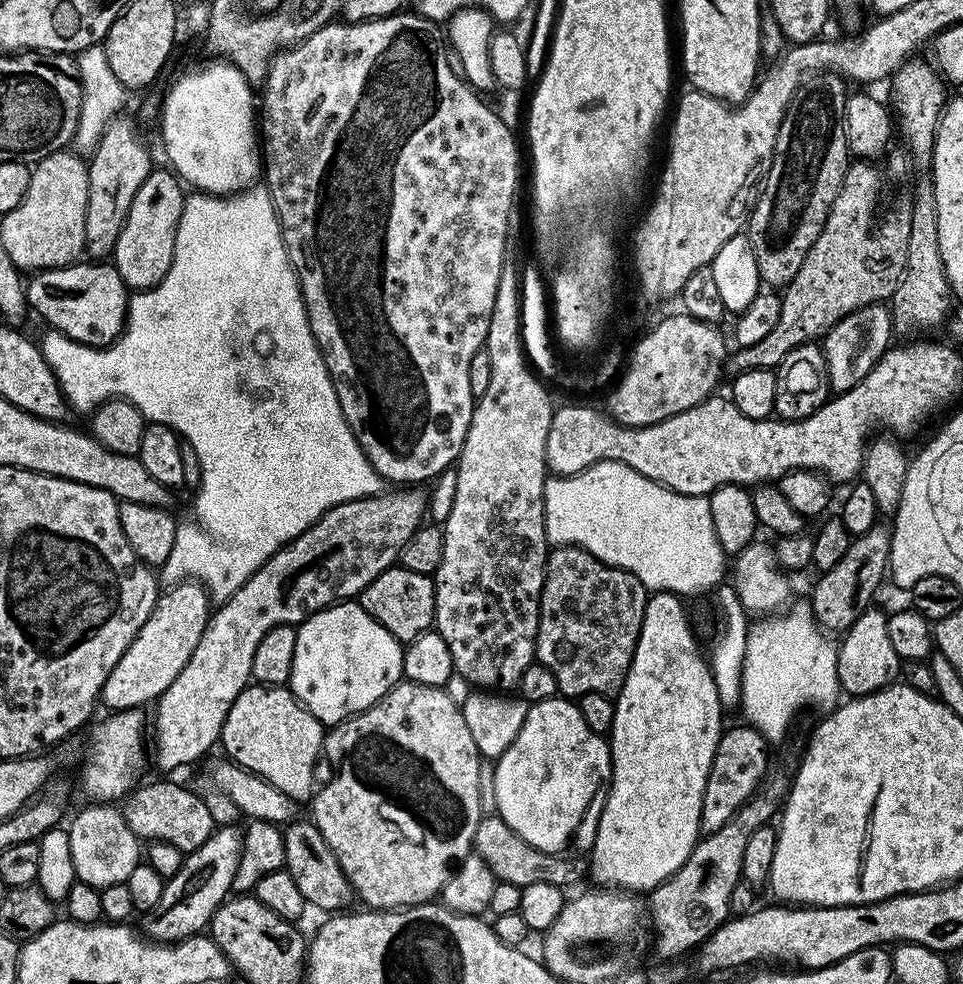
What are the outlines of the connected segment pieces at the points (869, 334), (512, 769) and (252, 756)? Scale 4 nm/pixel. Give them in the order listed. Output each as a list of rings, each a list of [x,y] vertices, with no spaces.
[[[871,304],[868,307],[859,308],[836,323],[822,340],[824,357],[826,358],[827,364],[829,389],[833,393],[839,394],[856,386],[877,364],[882,354],[891,347],[891,336],[894,336],[891,309],[884,304]]]
[[[557,698],[531,705],[526,714],[526,722],[522,722],[522,730],[518,730],[518,738],[514,738],[514,742],[510,742],[506,754],[502,754],[500,759],[495,761],[494,767],[496,769],[496,773],[494,774],[496,811],[506,822],[506,826],[510,826],[510,830],[514,830],[514,834],[526,838],[526,842],[530,842],[530,846],[534,846],[543,852],[563,853],[567,849],[564,847],[572,839],[576,839],[578,847],[584,848],[584,850],[591,849],[594,838],[596,837],[596,831],[598,830],[600,815],[608,797],[608,785],[612,783],[612,749],[609,741],[605,737],[594,734],[594,730],[590,730],[590,726],[586,726],[586,718],[582,718],[579,703],[573,702],[568,698]]]
[[[249,686],[230,706],[220,744],[227,759],[258,774],[270,786],[278,786],[291,800],[308,802],[314,795],[312,775],[316,759],[322,756],[325,735],[325,725],[314,719],[287,687]]]

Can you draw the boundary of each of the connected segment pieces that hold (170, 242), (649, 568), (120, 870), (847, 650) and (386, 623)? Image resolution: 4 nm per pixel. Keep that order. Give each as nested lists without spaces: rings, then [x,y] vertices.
[[[154,170],[146,178],[146,182],[138,186],[138,194],[134,194],[130,214],[126,214],[126,226],[122,226],[116,249],[110,254],[118,274],[122,274],[122,282],[130,290],[157,288],[162,278],[166,278],[174,262],[178,222],[182,218],[185,199],[185,185],[171,170]]]
[[[604,460],[576,476],[549,478],[544,483],[544,525],[549,545],[574,544],[577,548],[585,548],[602,563],[632,572],[650,592],[698,594],[714,587],[728,568],[726,553],[714,534],[710,506],[705,497],[672,492],[647,480],[630,466],[613,460]]]
[[[89,803],[72,820],[72,825],[67,825],[66,831],[70,838],[70,858],[74,862],[74,870],[79,883],[89,884],[95,888],[105,888],[115,884],[127,884],[134,866],[142,863],[142,841],[140,837],[130,830],[123,811],[112,804]]]
[[[868,607],[856,619],[854,626],[850,626],[848,631],[843,633],[837,647],[838,682],[841,689],[852,698],[874,694],[887,688],[902,672],[902,662],[898,654],[894,654],[894,646],[890,642],[889,613],[876,607]]]
[[[399,566],[387,568],[370,586],[366,586],[358,597],[358,602],[370,618],[374,618],[394,639],[407,642],[418,638],[418,634],[429,631],[436,623],[436,581],[426,574],[414,574],[414,570],[406,570]]]

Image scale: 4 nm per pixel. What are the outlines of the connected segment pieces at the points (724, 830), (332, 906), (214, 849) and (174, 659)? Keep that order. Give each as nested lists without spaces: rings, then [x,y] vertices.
[[[776,770],[769,771],[755,794],[738,809],[734,818],[730,818],[726,826],[701,835],[684,865],[669,880],[651,889],[652,901],[647,901],[646,908],[654,925],[654,956],[656,952],[660,962],[684,956],[691,948],[692,951],[699,949],[705,940],[712,937],[714,930],[729,919],[730,894],[734,894],[734,886],[742,883],[742,850],[746,850],[754,830],[769,823],[783,809],[789,787],[787,775],[784,777]]]
[[[295,820],[283,829],[286,842],[285,871],[297,883],[298,890],[307,905],[312,905],[325,912],[338,912],[345,909],[350,900],[354,898],[349,880],[342,874],[338,860],[330,850],[329,844],[318,830],[316,824],[310,820]]]
[[[222,825],[212,831],[210,838],[206,838],[198,850],[187,853],[178,874],[165,879],[162,898],[154,910],[139,917],[139,931],[147,939],[161,944],[175,944],[177,940],[189,940],[192,936],[201,935],[211,925],[218,906],[232,892],[234,874],[238,872],[238,862],[242,858],[243,837],[243,827]]]
[[[194,580],[165,587],[157,595],[154,610],[150,618],[146,618],[146,626],[138,630],[126,654],[118,658],[118,666],[110,670],[110,678],[106,678],[106,686],[100,692],[103,707],[105,704],[108,710],[119,710],[148,703],[151,705],[159,700],[170,682],[178,678],[182,666],[190,662],[190,654],[194,654],[194,646],[198,646],[198,638],[202,638],[208,625],[208,604],[208,591]]]

